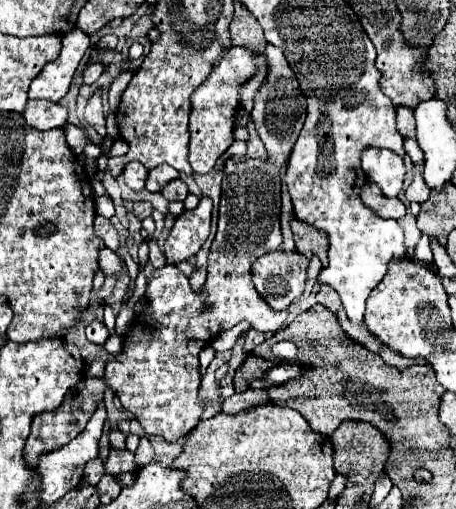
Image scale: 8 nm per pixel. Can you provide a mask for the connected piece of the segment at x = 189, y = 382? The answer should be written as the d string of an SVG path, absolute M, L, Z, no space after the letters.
M227 161L223 173L223 193L219 207L219 227L209 253L209 275L195 299L189 279L175 265L153 271L147 283L147 307L135 313L131 329L123 335L123 351L107 363L105 377L83 376L77 387L69 389L59 409L39 413L33 419L31 435L25 443L25 463L37 469L43 453L55 451L75 439L103 401L105 389L111 389L121 405L147 429L149 435L161 435L175 443L193 431L201 419L203 405L197 399L201 383L199 351L221 331L249 321L255 331L275 333L285 327L289 309L275 311L255 291L251 281L251 263L255 257L281 247L281 177L249 177L249 167L237 167Z

